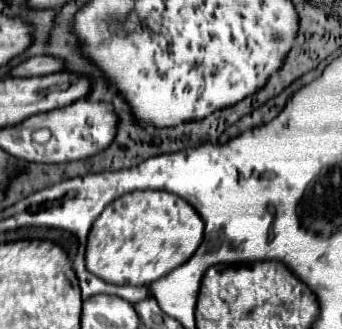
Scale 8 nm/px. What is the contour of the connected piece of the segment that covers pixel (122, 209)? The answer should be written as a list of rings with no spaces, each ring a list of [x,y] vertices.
[[[133,191],[115,199],[89,231],[85,263],[99,279],[115,285],[151,285],[187,263],[203,241],[205,223],[185,199],[167,191]]]

